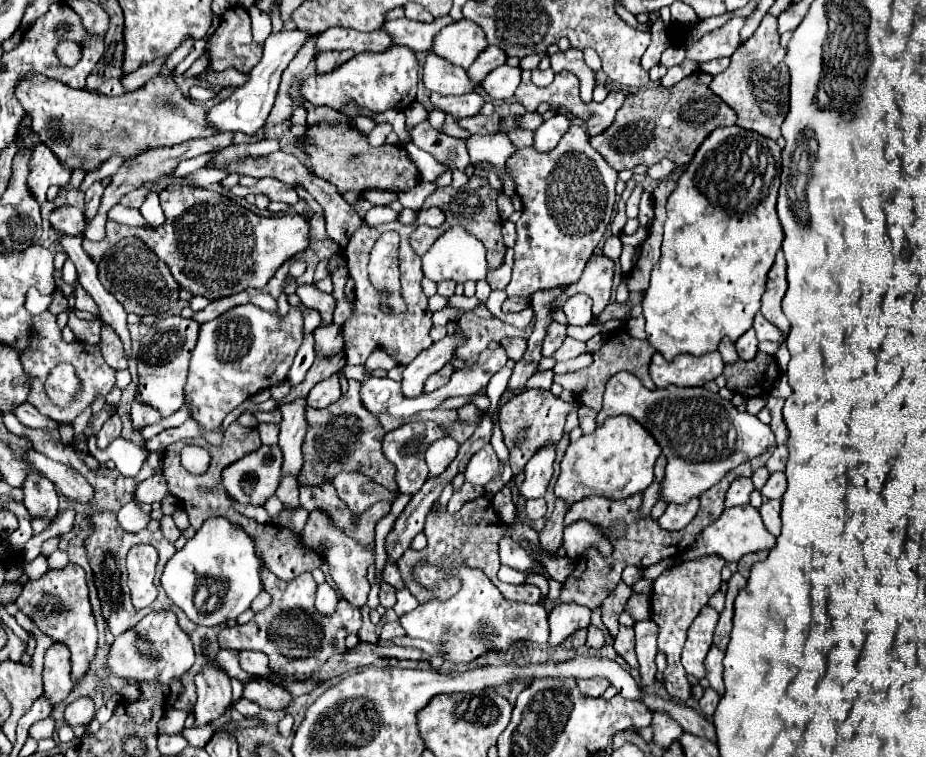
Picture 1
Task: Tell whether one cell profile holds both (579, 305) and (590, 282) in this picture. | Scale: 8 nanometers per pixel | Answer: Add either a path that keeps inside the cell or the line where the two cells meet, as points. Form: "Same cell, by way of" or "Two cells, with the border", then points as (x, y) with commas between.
Two cells, with the border (561, 308), (571, 297), (574, 297), (576, 294), (585, 294), (590, 297), (590, 300), (592, 302), (592, 314), (594, 316)

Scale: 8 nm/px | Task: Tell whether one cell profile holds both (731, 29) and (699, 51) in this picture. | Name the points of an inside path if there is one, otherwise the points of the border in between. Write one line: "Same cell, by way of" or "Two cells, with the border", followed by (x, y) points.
Same cell, by way of (713, 41)

